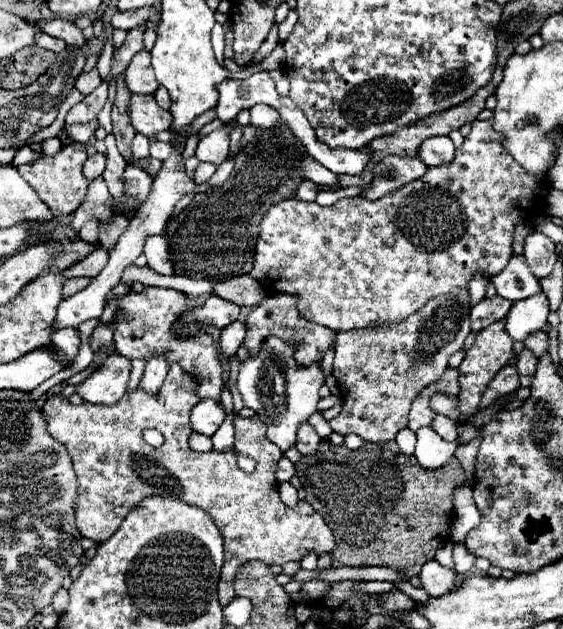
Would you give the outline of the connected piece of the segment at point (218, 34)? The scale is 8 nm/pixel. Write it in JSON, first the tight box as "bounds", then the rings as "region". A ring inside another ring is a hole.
{"bounds":[212,23,224,67],"region":[[[214,23],[212,47],[214,47],[214,53],[216,53],[216,61],[222,67],[222,61],[224,61],[224,29],[222,29],[220,23]]]}

